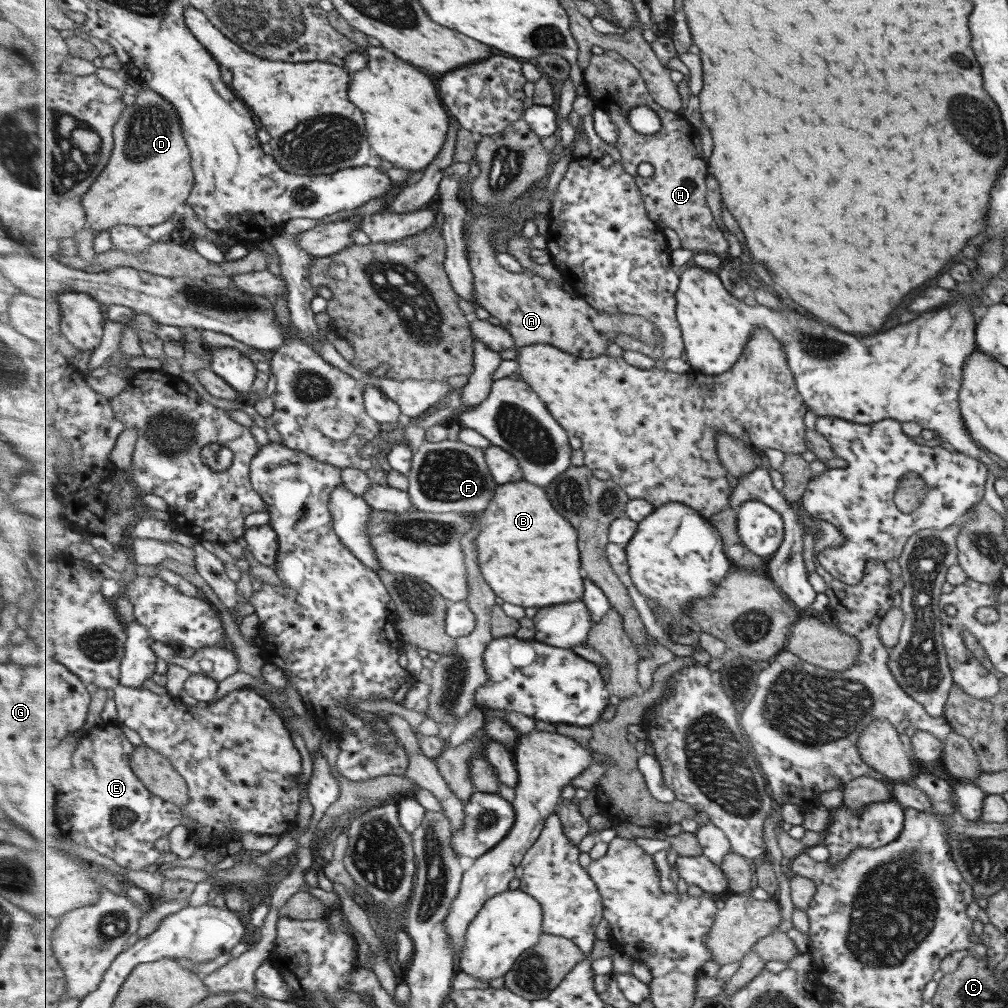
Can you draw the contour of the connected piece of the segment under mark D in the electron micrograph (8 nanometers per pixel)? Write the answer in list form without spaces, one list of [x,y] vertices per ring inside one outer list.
[[[145,85],[134,94],[135,100],[131,105],[126,105],[122,118],[114,127],[115,144],[111,160],[83,198],[87,224],[95,234],[123,224],[141,228],[161,224],[176,214],[175,208],[187,202],[195,187],[193,155],[187,145],[184,125],[177,108],[167,98]]]

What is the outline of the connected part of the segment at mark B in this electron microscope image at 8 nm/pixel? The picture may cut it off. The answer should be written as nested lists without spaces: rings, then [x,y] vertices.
[[[525,480],[499,485],[491,504],[481,512],[469,513],[474,528],[483,528],[476,544],[478,546],[478,564],[488,584],[495,588],[497,596],[505,598],[511,604],[524,608],[539,609],[553,604],[567,604],[584,599],[586,584],[581,574],[581,558],[577,548],[577,530],[563,518],[551,504],[544,487]]]

